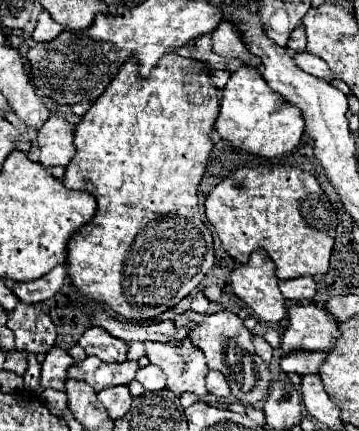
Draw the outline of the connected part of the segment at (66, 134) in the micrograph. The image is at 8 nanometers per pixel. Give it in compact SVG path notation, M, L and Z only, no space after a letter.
M50 116L38 130L38 146L42 166L66 166L76 154L74 126L62 116Z

